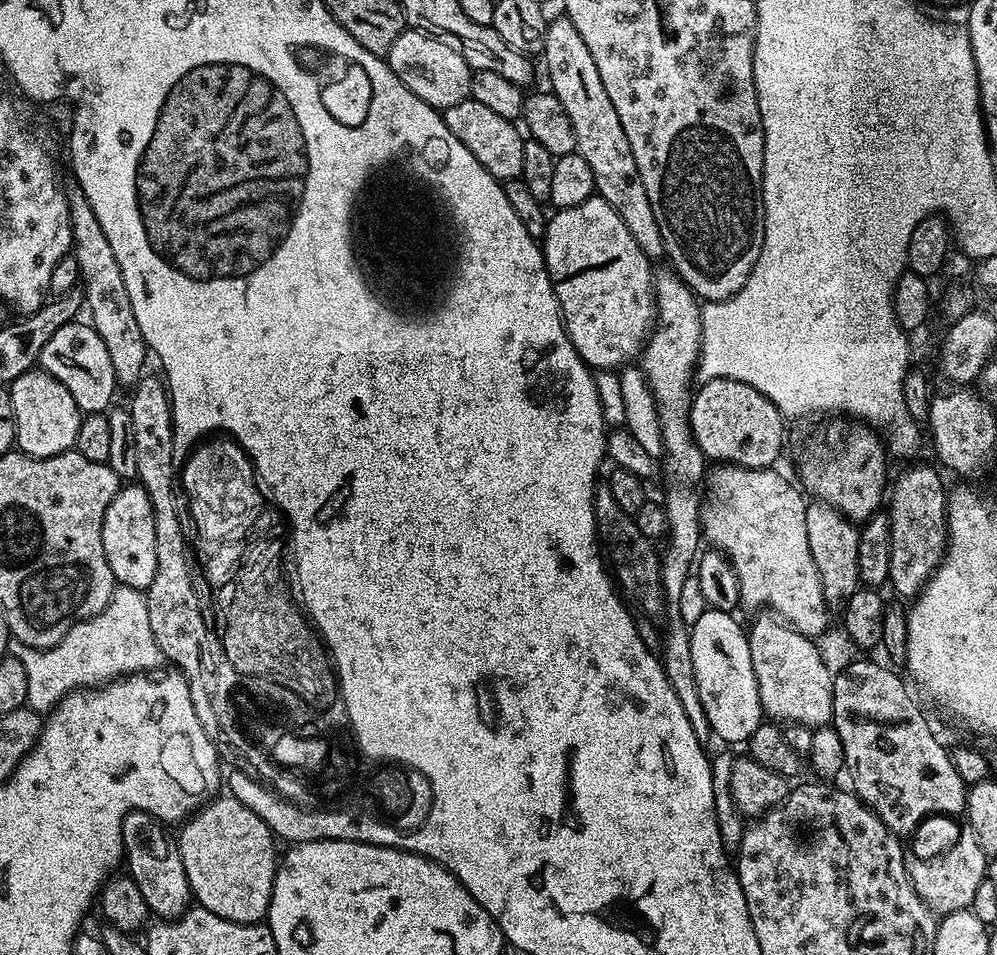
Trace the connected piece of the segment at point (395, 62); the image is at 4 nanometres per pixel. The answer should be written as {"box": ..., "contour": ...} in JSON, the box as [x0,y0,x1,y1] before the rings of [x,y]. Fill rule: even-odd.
{"box":[386,30,474,110],"contour":[[[406,30],[394,38],[386,59],[390,70],[394,70],[394,74],[402,78],[402,82],[406,82],[406,86],[410,86],[410,90],[414,90],[414,94],[418,94],[418,98],[432,108],[443,110],[471,97],[470,82],[474,70],[466,58],[462,58],[460,49],[447,39]]]}

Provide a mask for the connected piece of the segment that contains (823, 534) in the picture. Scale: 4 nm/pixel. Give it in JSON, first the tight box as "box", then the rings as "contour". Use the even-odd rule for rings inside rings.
{"box":[806,499,861,610],"contour":[[[813,499],[806,510],[806,542],[814,558],[814,567],[822,582],[822,594],[829,609],[836,610],[861,587],[858,574],[860,528],[825,500]]]}

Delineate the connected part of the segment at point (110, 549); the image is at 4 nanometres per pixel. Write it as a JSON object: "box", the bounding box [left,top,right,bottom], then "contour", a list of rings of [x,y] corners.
{"box":[102,482,158,590],"contour":[[[140,482],[125,483],[114,494],[102,522],[102,545],[117,585],[146,590],[154,582],[158,554],[154,554],[154,506]]]}

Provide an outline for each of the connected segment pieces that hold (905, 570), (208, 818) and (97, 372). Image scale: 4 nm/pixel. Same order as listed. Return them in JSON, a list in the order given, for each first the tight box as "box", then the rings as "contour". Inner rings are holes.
[{"box":[886,464,948,598],"contour":[[[916,464],[908,468],[896,481],[891,481],[890,495],[886,500],[886,515],[890,522],[890,570],[888,584],[897,597],[915,598],[920,595],[948,546],[948,492],[940,476],[928,464]]]},{"box":[180,794,278,923],"contour":[[[220,794],[183,821],[180,830],[180,857],[195,903],[230,922],[261,923],[268,915],[278,867],[277,841],[266,822],[231,794]]]},{"box":[38,322,118,413],"contour":[[[73,322],[62,326],[62,330],[54,333],[54,338],[42,346],[38,364],[43,371],[49,372],[66,390],[70,390],[70,398],[80,408],[81,413],[107,413],[113,407],[112,395],[118,391],[114,366],[110,363],[110,353],[106,350],[106,342],[98,338],[91,323]]]}]

